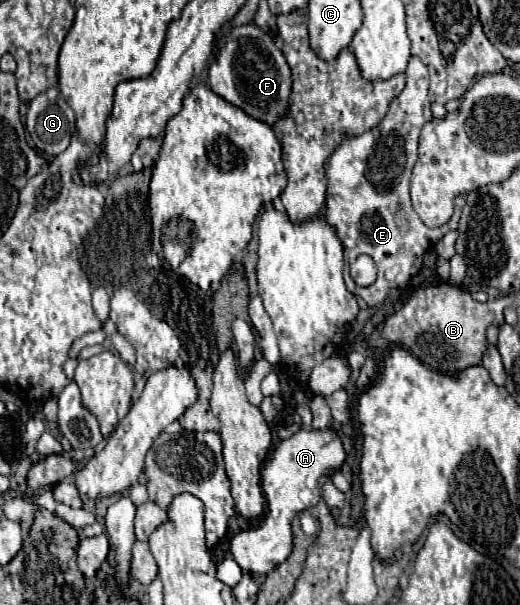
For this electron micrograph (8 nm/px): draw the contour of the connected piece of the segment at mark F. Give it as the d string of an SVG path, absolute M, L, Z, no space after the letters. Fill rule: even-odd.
M247 23L243 27L231 27L225 35L219 37L215 61L217 65L209 69L209 87L217 95L269 125L273 125L277 117L285 115L291 91L289 65L283 53L277 51L275 41L269 33L253 23Z

